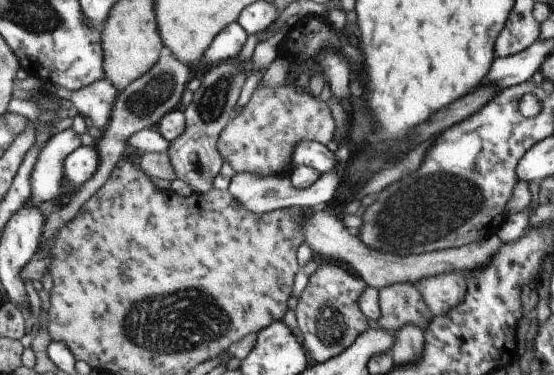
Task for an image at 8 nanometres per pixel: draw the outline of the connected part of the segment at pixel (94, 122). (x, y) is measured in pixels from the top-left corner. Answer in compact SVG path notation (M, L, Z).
M101 78L85 89L70 92L53 85L46 85L44 91L53 93L57 98L67 99L87 122L87 125L104 129L109 121L116 89L107 78Z

